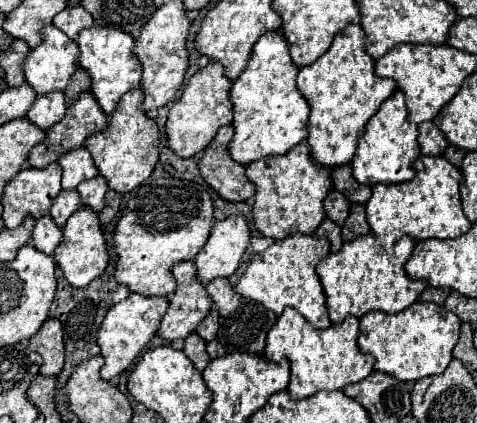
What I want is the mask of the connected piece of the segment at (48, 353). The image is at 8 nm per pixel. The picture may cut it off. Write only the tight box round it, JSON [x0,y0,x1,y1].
[29,318,65,376]

